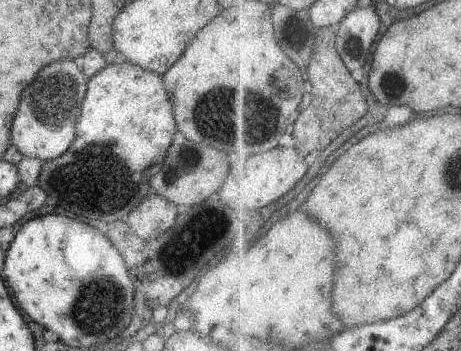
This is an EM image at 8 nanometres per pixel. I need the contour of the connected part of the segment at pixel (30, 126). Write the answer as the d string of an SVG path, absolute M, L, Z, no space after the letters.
M62 60L40 70L34 84L30 84L20 100L12 121L10 140L23 157L51 161L64 154L74 142L76 125L81 115L81 102L87 91L89 78L81 71L79 62Z

